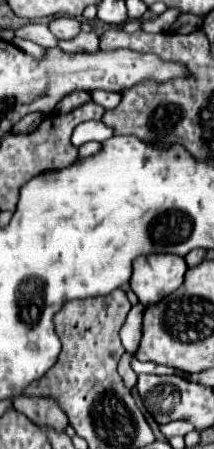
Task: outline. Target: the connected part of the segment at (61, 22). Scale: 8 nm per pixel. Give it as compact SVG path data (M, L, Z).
M58 17L54 21L50 21L50 31L58 37L58 39L74 39L78 33L80 33L80 27L82 23L74 17Z

